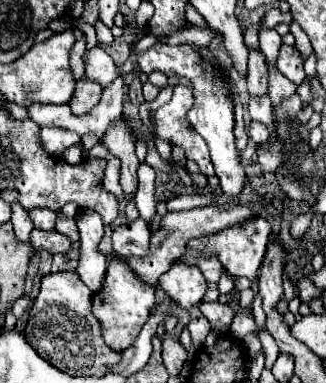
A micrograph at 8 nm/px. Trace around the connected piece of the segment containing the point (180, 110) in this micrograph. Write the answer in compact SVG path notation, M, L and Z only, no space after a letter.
M174 85L172 99L156 111L156 133L168 143L176 143L186 151L188 159L194 159L204 175L214 175L206 141L190 129L186 121L186 109L194 103L194 95L184 85Z

